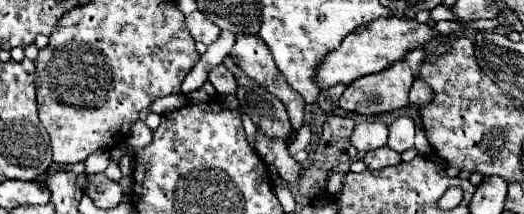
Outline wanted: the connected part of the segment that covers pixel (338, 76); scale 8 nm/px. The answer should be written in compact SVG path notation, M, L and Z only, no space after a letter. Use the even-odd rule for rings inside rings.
M396 16L372 20L370 24L364 24L358 30L354 30L352 34L348 34L342 40L340 48L330 52L324 58L322 66L318 68L318 86L326 88L326 86L340 84L340 82L350 84L350 82L354 82L354 80L358 80L362 76L382 72L382 70L390 68L394 62L404 60L410 50L424 48L434 38L434 34L436 34L434 26L420 24L418 20L396 18Z

